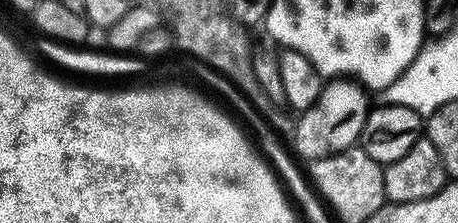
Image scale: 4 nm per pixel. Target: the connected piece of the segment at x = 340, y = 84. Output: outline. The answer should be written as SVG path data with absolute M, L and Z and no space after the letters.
M352 80L327 81L322 87L318 102L312 108L301 111L297 119L292 135L293 153L311 163L317 158L351 149L361 139L366 116L372 109L371 103L366 103L366 97L368 97L367 91Z

